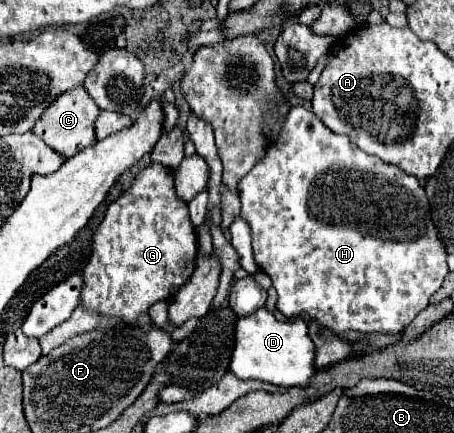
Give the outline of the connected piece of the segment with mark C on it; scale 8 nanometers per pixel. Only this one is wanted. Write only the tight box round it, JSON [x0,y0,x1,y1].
[33,85,99,157]

